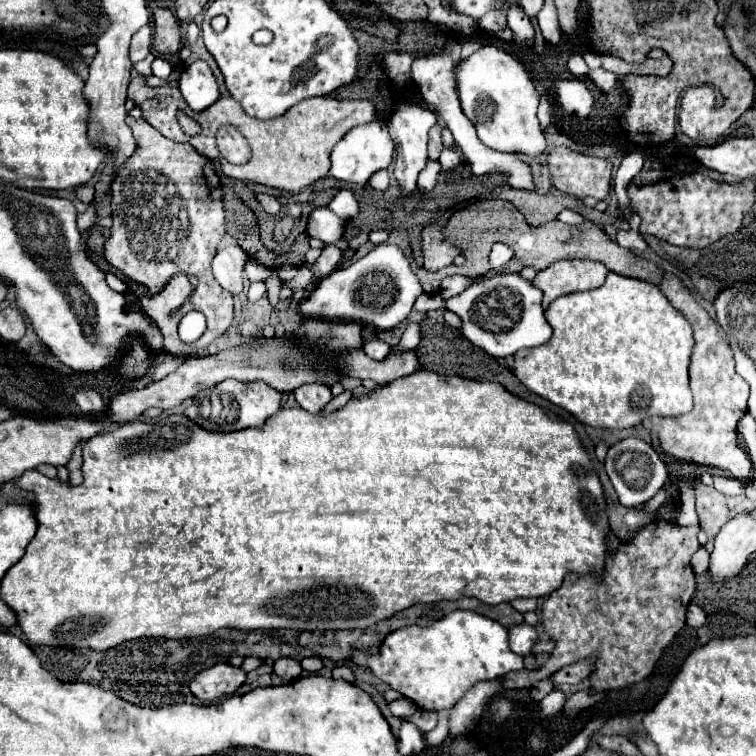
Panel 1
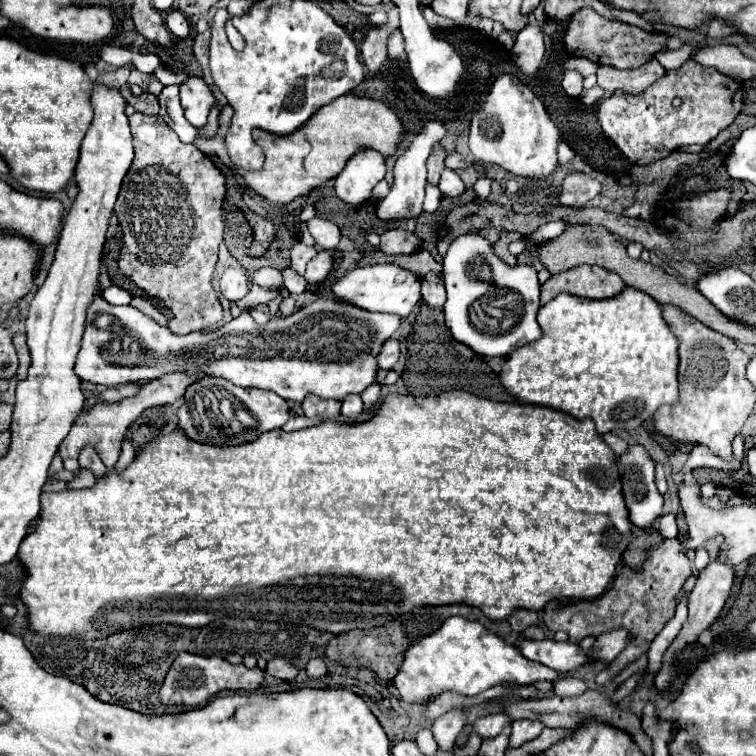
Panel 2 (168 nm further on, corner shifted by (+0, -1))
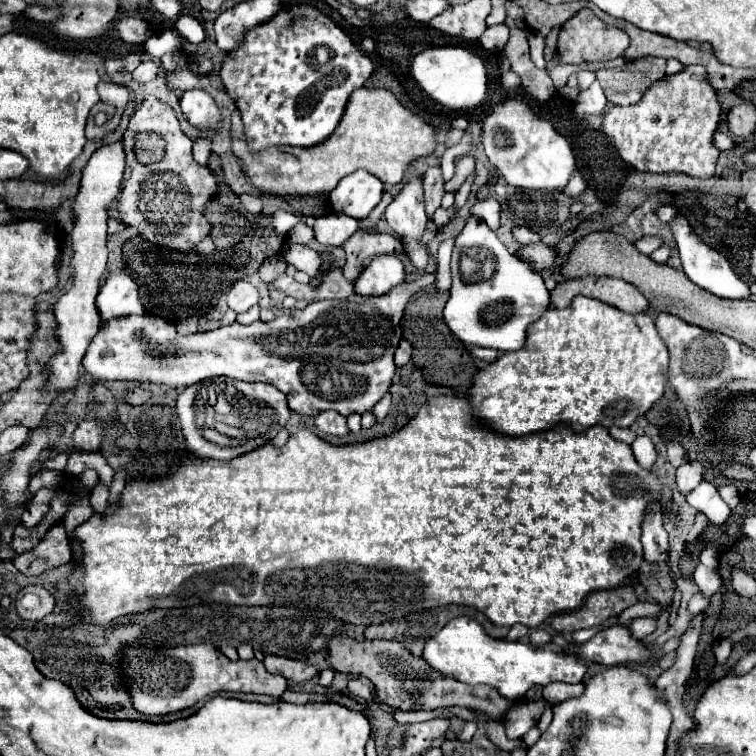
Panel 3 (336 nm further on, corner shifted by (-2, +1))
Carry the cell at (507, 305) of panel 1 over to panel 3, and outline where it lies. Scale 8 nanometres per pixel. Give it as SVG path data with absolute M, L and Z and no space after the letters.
M468 215L462 233L456 237L452 251L452 279L454 281L450 287L450 299L444 307L444 321L460 341L470 345L492 347L498 351L522 349L526 339L526 327L532 321L540 319L540 315L550 305L550 293L544 287L540 273L534 273L516 255L508 253L508 249L498 241L496 233L478 215Z

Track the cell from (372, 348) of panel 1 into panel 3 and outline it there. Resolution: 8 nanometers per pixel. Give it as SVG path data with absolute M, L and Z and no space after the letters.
M402 339L398 349L396 349L396 355L394 355L396 367L404 367L410 361L410 355L412 355L412 345L406 339Z

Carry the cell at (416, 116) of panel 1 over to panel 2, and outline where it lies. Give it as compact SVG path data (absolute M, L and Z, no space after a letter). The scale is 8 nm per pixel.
M424 121L420 131L414 135L410 145L398 155L394 165L394 185L386 199L378 205L376 213L380 219L412 219L422 211L422 199L424 199L424 185L426 185L426 159L432 151L432 147L446 135L446 129L440 121Z

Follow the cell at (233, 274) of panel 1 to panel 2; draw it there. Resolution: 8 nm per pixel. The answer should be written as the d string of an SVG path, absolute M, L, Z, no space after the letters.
M228 267L220 277L220 291L230 301L240 301L248 293L248 277L240 267Z

